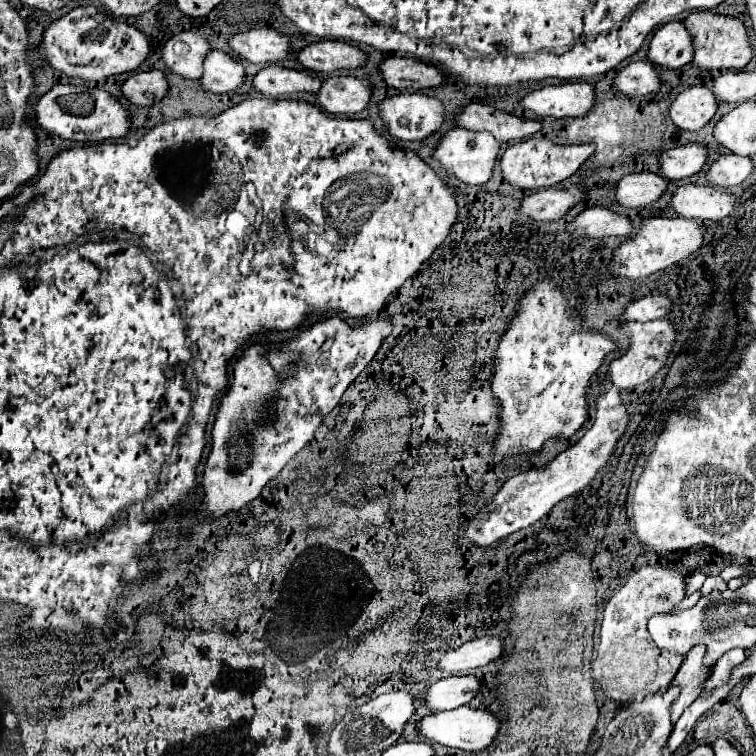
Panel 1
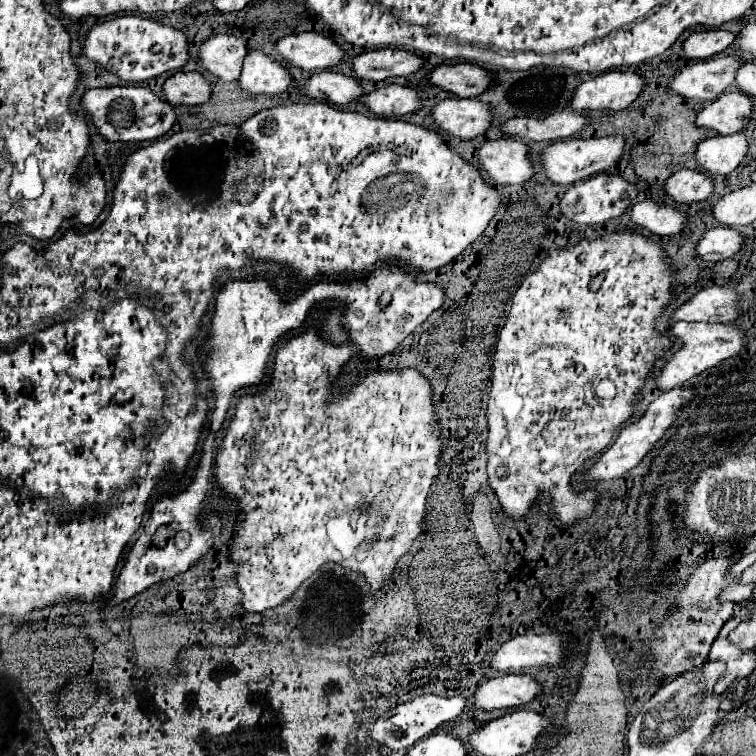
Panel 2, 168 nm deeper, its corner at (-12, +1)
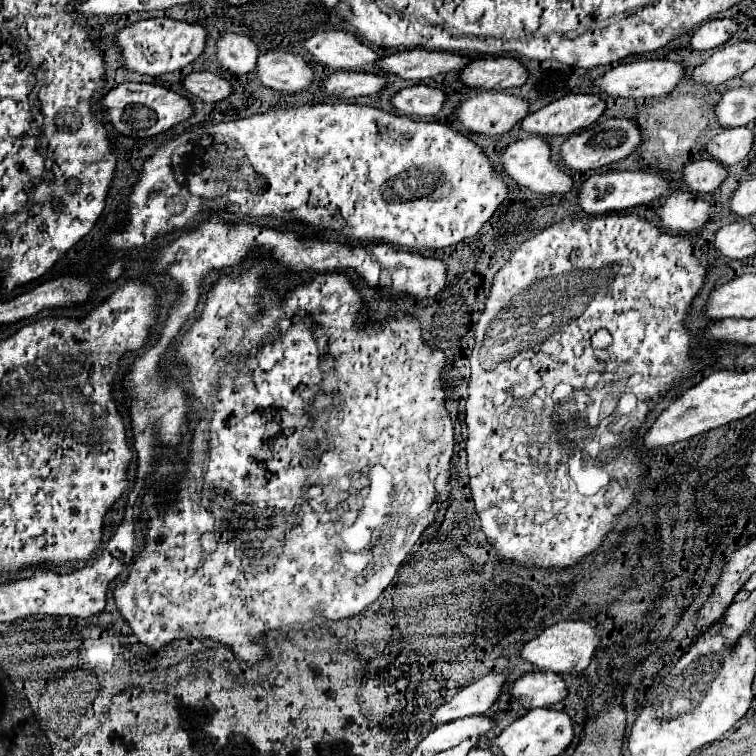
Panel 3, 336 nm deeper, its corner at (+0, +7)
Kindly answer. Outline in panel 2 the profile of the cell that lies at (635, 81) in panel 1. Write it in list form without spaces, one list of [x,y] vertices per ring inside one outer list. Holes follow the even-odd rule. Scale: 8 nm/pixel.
[[[720,56],[706,62],[688,64],[674,76],[670,90],[686,98],[712,102],[734,84],[736,72],[742,64],[744,60],[736,56]]]

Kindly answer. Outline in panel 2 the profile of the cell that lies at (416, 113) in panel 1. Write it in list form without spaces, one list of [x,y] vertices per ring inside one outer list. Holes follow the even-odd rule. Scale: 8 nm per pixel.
[[[446,98],[432,110],[434,122],[446,134],[470,140],[484,136],[492,126],[492,108],[476,98]]]

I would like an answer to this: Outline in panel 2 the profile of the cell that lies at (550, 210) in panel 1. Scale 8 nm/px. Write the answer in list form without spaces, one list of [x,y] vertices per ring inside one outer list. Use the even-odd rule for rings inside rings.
[[[598,174],[594,178],[588,178],[586,182],[574,184],[560,202],[560,208],[566,218],[578,222],[578,224],[602,224],[610,218],[620,218],[638,196],[638,188],[632,182],[626,182],[618,174]]]

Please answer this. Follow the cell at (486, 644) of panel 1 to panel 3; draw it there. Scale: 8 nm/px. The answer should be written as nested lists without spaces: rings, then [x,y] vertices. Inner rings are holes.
[[[564,620],[548,626],[546,630],[542,630],[540,636],[526,642],[520,650],[520,658],[532,662],[540,670],[550,670],[554,674],[570,674],[570,672],[580,672],[590,664],[596,646],[598,646],[598,634],[588,622]]]

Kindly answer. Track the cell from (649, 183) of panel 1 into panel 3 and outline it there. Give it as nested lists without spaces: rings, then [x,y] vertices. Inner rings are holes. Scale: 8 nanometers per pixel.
[[[694,160],[682,168],[684,184],[698,194],[714,192],[724,178],[726,170],[716,160]]]

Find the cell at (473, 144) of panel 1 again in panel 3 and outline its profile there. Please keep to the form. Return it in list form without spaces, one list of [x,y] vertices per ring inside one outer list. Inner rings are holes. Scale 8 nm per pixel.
[[[528,136],[528,138],[522,138],[522,140],[516,140],[516,142],[508,144],[500,152],[500,162],[502,162],[504,172],[514,182],[518,182],[520,186],[526,186],[534,192],[540,192],[540,194],[566,194],[566,192],[572,190],[574,180],[550,160],[550,146],[546,144],[546,140],[542,136]]]

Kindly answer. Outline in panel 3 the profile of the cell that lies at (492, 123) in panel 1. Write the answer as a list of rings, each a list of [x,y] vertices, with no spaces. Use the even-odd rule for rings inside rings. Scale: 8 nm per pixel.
[[[568,94],[544,108],[526,114],[520,122],[522,130],[538,136],[566,136],[592,126],[606,104],[598,94]]]

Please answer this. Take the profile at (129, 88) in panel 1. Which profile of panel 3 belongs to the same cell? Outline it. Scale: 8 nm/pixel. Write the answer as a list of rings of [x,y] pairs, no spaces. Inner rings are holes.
[[[190,72],[182,78],[182,88],[204,102],[224,100],[232,92],[232,86],[212,72]]]

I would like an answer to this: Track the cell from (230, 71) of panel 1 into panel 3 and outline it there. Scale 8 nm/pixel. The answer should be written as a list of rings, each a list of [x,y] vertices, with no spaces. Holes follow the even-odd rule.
[[[282,50],[260,52],[256,60],[256,76],[262,86],[280,92],[298,92],[308,88],[312,82],[308,62],[298,54]]]

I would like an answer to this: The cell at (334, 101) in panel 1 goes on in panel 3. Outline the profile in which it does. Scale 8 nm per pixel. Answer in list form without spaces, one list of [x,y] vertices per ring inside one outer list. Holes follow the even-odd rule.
[[[416,84],[392,94],[390,104],[404,116],[434,116],[444,104],[444,94],[426,84]]]

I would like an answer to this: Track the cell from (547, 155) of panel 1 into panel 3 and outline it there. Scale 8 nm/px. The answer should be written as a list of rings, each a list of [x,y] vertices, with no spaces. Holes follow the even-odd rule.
[[[612,118],[612,120],[604,120],[598,124],[592,124],[590,128],[582,130],[580,134],[572,134],[558,152],[560,164],[574,170],[574,172],[588,172],[588,170],[596,170],[602,166],[608,166],[612,162],[618,162],[622,158],[626,158],[628,154],[632,154],[636,150],[636,146],[640,144],[640,130],[632,120],[622,120],[622,118]]]

